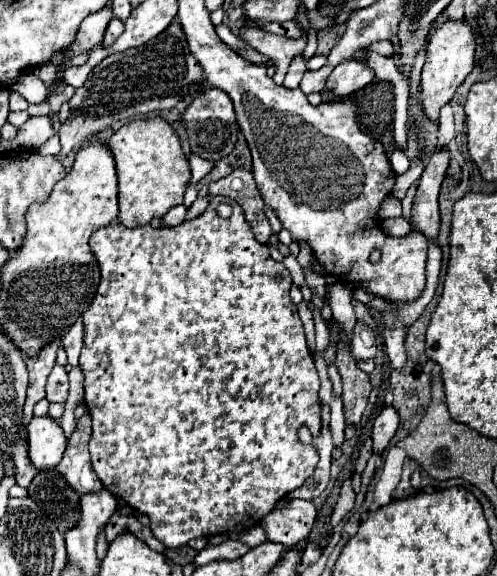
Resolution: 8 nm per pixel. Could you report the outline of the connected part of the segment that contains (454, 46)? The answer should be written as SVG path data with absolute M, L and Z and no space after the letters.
M446 21L440 25L434 35L428 41L428 55L426 63L422 67L422 93L420 101L424 107L424 115L430 121L438 121L440 109L450 103L456 89L462 85L462 81L468 77L474 65L474 35L470 31L470 25L466 21Z

